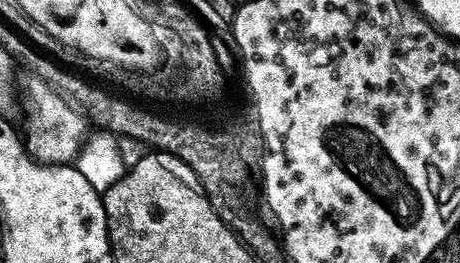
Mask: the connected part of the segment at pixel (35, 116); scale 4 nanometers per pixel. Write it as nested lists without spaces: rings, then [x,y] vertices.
[[[26,76],[23,83],[23,107],[27,110],[25,146],[36,163],[65,163],[78,160],[79,150],[88,138],[89,120],[77,107],[71,106],[41,77]]]

